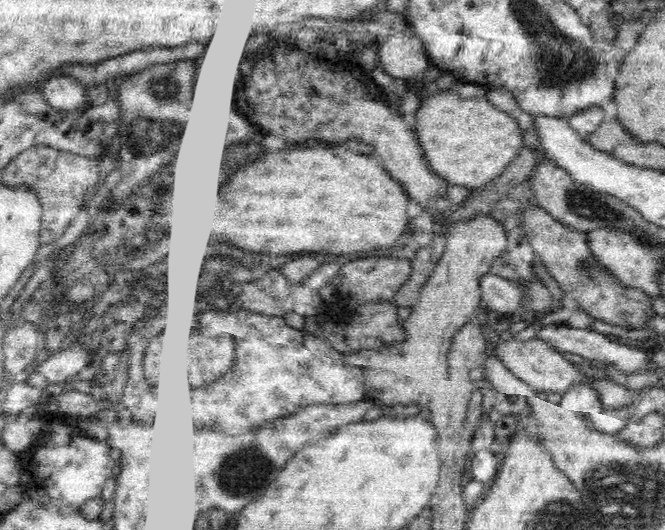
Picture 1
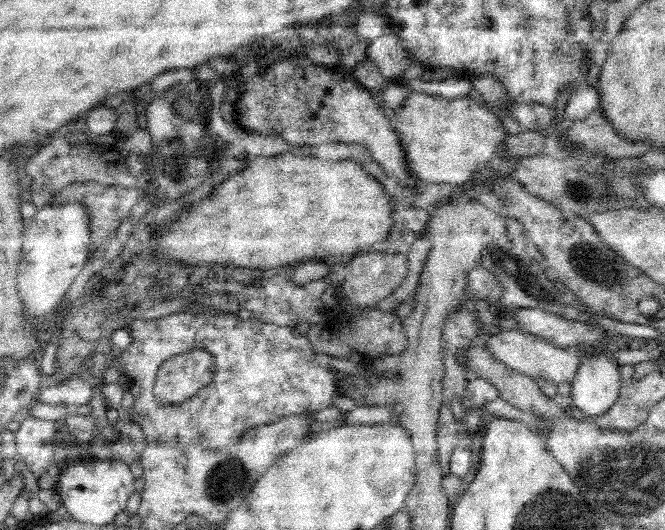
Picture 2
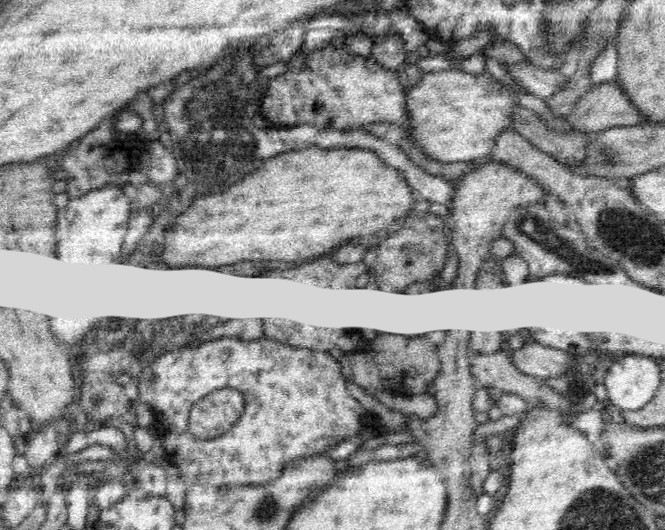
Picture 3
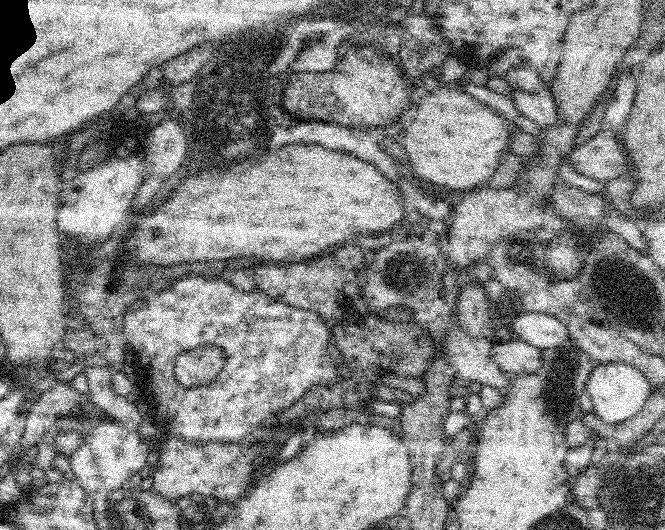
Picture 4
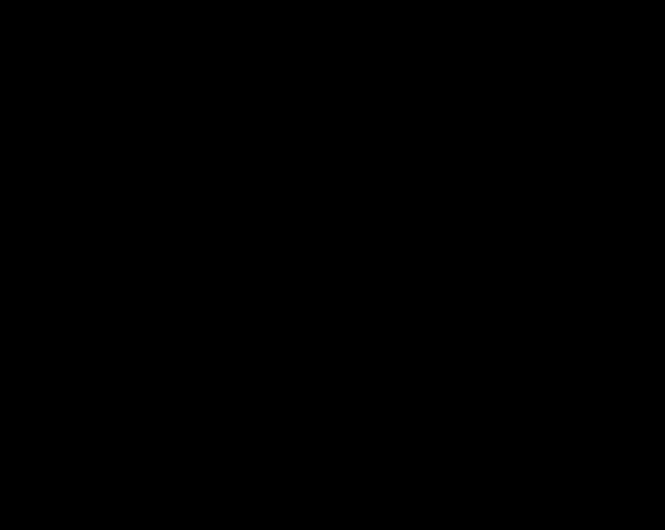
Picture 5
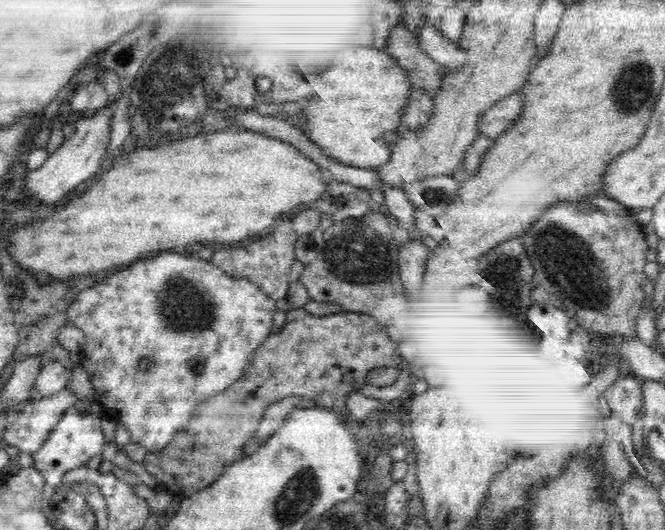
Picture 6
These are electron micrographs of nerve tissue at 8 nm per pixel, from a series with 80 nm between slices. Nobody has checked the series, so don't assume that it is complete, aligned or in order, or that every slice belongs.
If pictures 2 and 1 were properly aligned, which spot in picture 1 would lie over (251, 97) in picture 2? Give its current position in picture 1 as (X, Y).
(258, 83)

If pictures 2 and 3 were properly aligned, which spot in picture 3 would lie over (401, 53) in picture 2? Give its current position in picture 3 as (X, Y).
(421, 37)

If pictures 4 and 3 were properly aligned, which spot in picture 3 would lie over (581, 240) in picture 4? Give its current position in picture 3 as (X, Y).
(582, 193)

